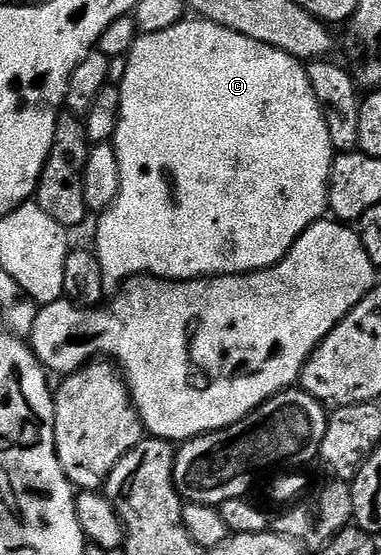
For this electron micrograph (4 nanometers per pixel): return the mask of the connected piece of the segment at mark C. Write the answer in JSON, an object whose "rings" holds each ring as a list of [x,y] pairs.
{"rings":[[[183,18],[176,26],[168,30],[160,30],[156,34],[142,34],[135,40],[134,45],[130,47],[128,55],[125,57],[126,69],[124,78],[120,85],[122,97],[120,98],[120,118],[116,126],[116,134],[112,141],[118,161],[120,162],[120,190],[118,198],[97,217],[98,229],[94,232],[94,244],[92,251],[100,262],[100,270],[106,274],[107,281],[125,282],[131,276],[159,276],[162,280],[196,280],[208,276],[240,276],[244,272],[263,272],[266,268],[280,263],[288,254],[288,250],[304,234],[306,228],[311,228],[317,220],[323,219],[328,212],[328,185],[330,182],[330,167],[334,165],[335,151],[332,142],[328,138],[328,126],[324,122],[324,114],[312,86],[308,82],[308,74],[303,61],[297,60],[287,52],[282,52],[278,48],[273,48],[267,44],[256,42],[244,34],[236,34],[236,30],[228,30],[224,26],[214,24],[210,20],[201,18]]]}

